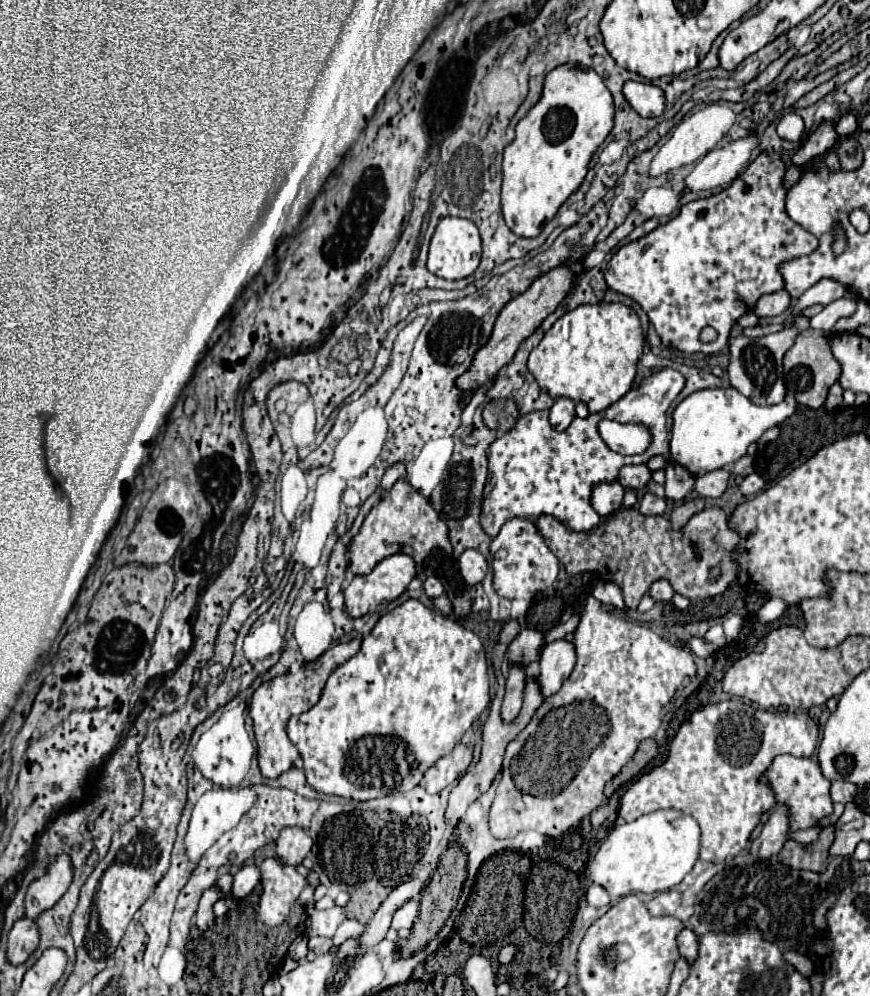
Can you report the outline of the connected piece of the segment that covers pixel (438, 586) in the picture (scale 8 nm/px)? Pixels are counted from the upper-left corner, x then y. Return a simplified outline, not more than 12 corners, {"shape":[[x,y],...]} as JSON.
{"shape":[[429,576],[423,590],[429,598],[443,594],[443,584]]}

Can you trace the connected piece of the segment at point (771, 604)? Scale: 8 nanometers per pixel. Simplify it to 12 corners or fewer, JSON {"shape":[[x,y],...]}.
{"shape":[[779,598],[765,602],[755,612],[757,622],[777,620],[785,610]]}

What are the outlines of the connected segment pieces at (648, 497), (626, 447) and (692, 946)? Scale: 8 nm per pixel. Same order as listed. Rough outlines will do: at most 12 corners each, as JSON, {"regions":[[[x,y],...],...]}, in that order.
{"regions":[[[647,492],[639,510],[645,516],[665,512],[665,500]],[[601,420],[605,444],[619,454],[647,448],[645,426]],[[685,928],[679,934],[679,952],[693,964],[697,960],[697,936]]]}

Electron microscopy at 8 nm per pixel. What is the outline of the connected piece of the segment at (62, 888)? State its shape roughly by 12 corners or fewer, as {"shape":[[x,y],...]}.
{"shape":[[57,854],[33,880],[25,916],[37,918],[69,888],[73,864]]}

